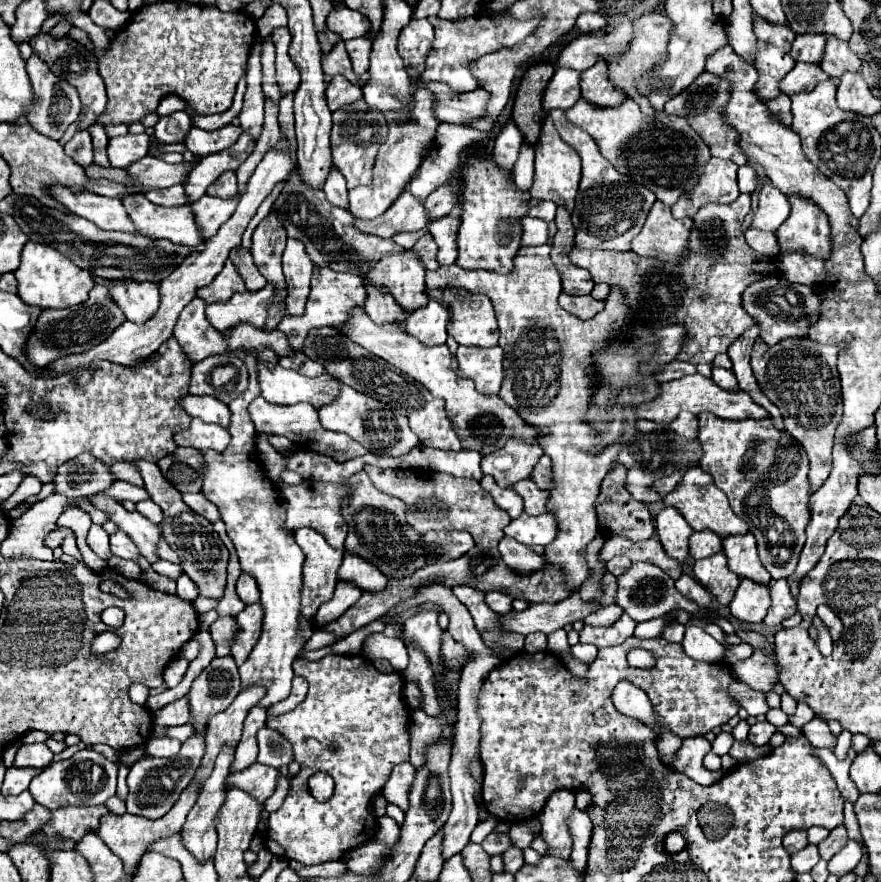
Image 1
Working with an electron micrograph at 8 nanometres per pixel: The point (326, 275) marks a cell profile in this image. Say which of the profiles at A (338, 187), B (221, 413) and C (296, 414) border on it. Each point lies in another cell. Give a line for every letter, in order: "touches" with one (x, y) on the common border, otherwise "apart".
A: apart
B: apart
C: apart

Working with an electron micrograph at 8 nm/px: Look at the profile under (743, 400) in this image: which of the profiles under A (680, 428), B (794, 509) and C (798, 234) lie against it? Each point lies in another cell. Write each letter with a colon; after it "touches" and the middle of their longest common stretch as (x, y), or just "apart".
A: touches (682, 411)
B: touches (731, 420)
C: apart

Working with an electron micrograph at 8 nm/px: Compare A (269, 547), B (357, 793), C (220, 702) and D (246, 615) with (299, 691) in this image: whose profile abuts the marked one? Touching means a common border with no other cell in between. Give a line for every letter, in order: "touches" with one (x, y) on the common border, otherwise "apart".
A: touches (286, 697)
B: touches (297, 704)
C: apart
D: apart

